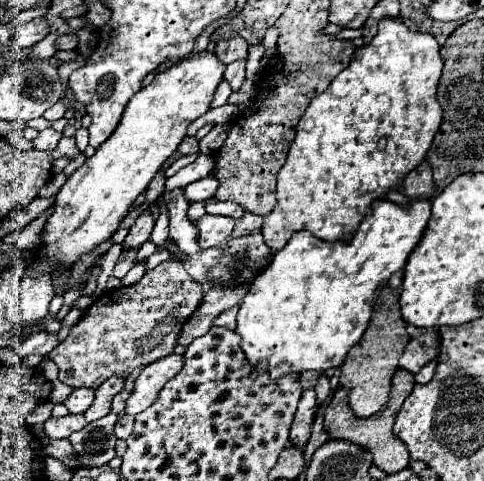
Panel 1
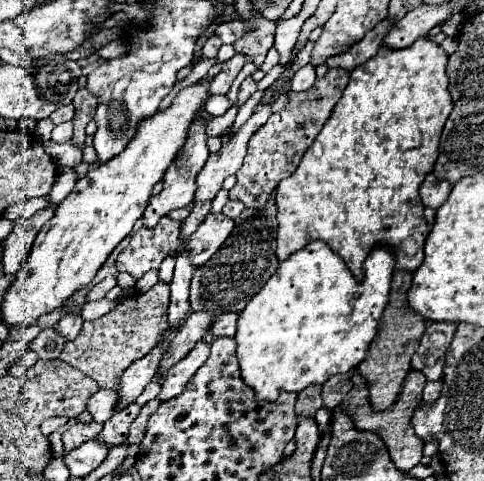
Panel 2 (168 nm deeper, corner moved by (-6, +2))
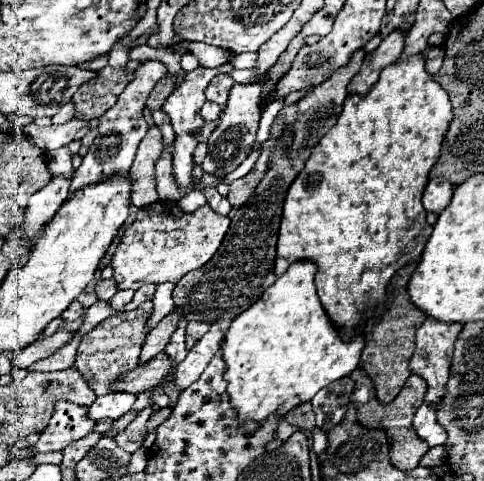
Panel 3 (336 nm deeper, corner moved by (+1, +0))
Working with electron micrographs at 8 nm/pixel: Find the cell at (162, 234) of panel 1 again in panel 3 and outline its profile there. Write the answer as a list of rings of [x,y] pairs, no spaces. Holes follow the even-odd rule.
[[[158,284],[156,286],[156,292],[154,292],[154,312],[152,312],[152,320],[148,322],[148,330],[152,330],[152,326],[156,326],[166,314],[170,314],[174,302],[172,302],[172,290],[174,290],[174,284]]]

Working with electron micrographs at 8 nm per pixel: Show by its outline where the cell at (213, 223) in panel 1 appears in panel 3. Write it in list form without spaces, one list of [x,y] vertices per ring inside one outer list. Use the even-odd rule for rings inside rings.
[[[160,200],[148,208],[138,210],[132,226],[126,228],[122,242],[112,256],[114,280],[120,290],[138,290],[142,284],[152,282],[178,282],[190,270],[202,268],[220,246],[230,218],[216,214],[208,204],[192,214],[184,214],[176,202]]]

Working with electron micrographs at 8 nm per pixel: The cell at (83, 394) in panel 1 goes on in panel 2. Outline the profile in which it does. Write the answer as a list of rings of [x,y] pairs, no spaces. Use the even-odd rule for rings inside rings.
[[[99,390],[89,398],[87,410],[93,414],[95,422],[105,424],[107,418],[111,418],[111,414],[117,412],[117,400],[117,390]]]

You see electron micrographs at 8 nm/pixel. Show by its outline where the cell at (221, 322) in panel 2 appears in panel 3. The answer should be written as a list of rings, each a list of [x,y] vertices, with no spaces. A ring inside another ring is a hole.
[[[190,322],[188,332],[186,332],[186,348],[190,350],[208,330],[210,330],[208,322]]]

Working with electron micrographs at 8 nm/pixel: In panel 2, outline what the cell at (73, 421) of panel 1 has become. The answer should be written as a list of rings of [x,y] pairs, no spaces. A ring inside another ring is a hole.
[[[95,420],[89,422],[89,424],[75,424],[71,426],[65,434],[63,434],[63,446],[65,446],[65,452],[81,446],[83,442],[95,438],[95,434],[99,434],[99,430],[103,430],[103,424],[97,424]]]

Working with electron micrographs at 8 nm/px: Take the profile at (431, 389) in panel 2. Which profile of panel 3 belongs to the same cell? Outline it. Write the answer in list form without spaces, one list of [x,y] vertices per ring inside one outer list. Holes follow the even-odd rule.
[[[424,402],[416,414],[414,414],[414,430],[416,434],[428,444],[428,446],[440,446],[446,440],[446,432],[444,428],[440,428],[440,424],[436,422],[436,412],[434,408]]]

